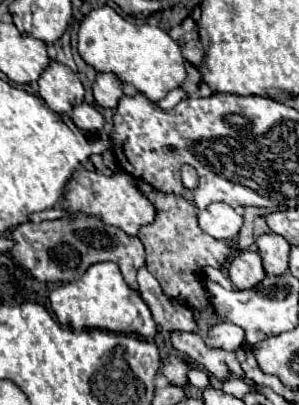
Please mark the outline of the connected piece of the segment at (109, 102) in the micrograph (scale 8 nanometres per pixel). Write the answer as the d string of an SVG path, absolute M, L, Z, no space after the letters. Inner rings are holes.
M99 72L93 82L93 96L101 108L115 110L115 106L119 104L119 98L123 96L123 82L115 74Z

